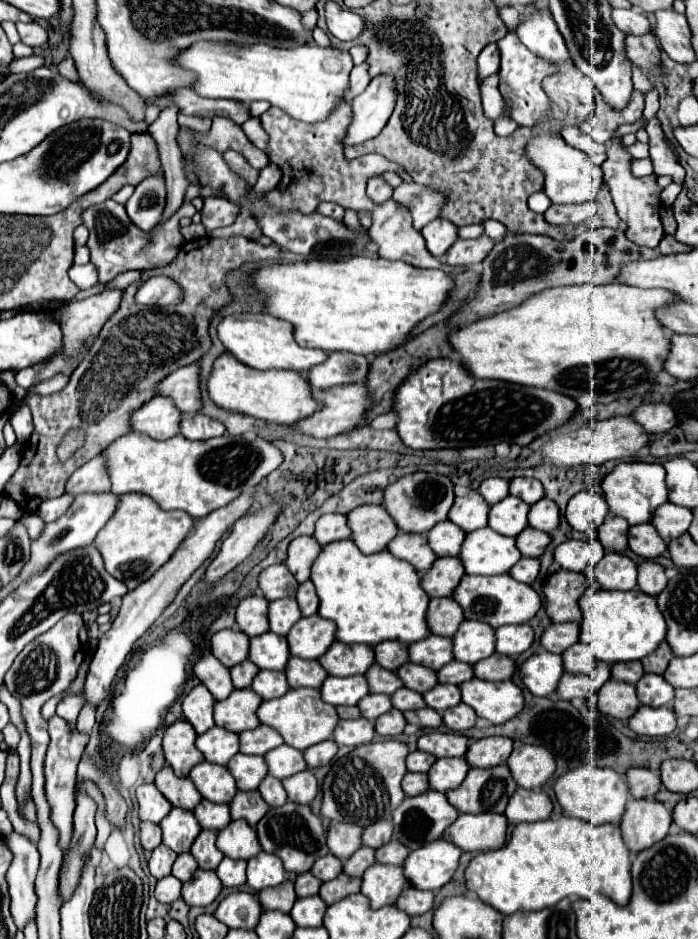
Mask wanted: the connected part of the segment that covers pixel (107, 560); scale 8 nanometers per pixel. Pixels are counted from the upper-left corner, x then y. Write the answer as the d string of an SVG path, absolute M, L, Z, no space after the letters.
M128 493L118 497L118 507L104 529L96 535L94 545L100 551L106 571L134 589L150 579L176 551L182 539L192 529L194 519L184 511L162 511L150 497L142 493Z

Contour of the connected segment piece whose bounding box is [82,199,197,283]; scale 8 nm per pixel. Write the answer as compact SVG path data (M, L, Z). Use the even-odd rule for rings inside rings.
M108 199L100 205L94 205L82 213L84 225L90 231L86 247L90 249L90 263L98 269L98 283L108 283L118 273L130 271L130 269L152 269L168 265L176 253L180 251L180 245L184 237L180 235L179 221L182 217L191 218L197 213L191 202L185 201L180 209L154 233L146 233L130 221L126 207Z

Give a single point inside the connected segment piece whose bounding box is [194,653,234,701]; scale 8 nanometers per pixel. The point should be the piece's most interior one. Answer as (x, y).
(210, 671)

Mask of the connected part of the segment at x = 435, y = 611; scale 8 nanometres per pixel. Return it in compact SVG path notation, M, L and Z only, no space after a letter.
M452 597L430 599L426 621L434 635L452 637L458 631L458 625L464 621L464 613Z

